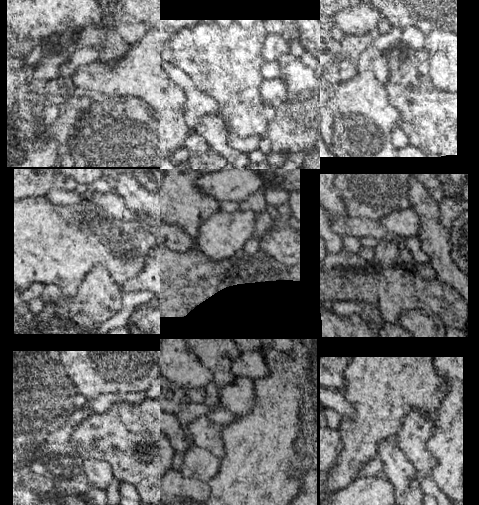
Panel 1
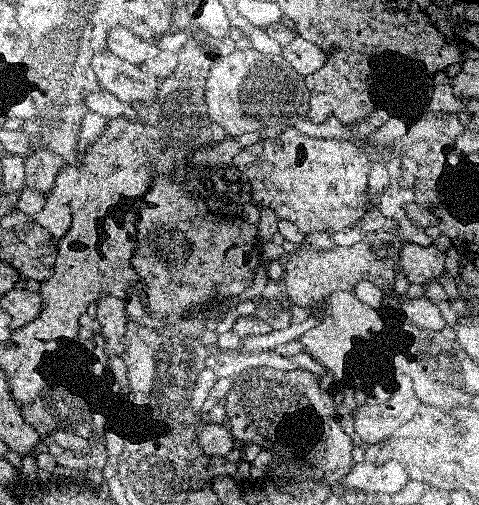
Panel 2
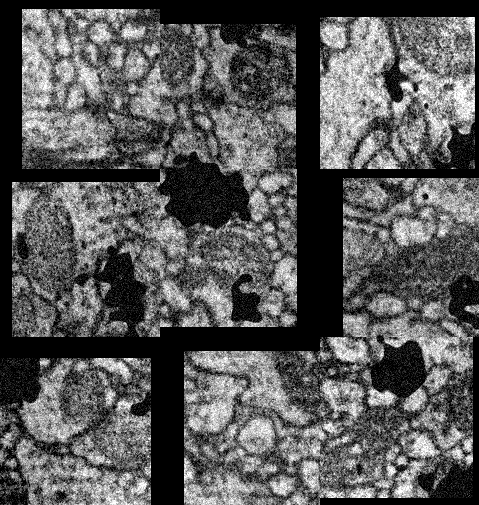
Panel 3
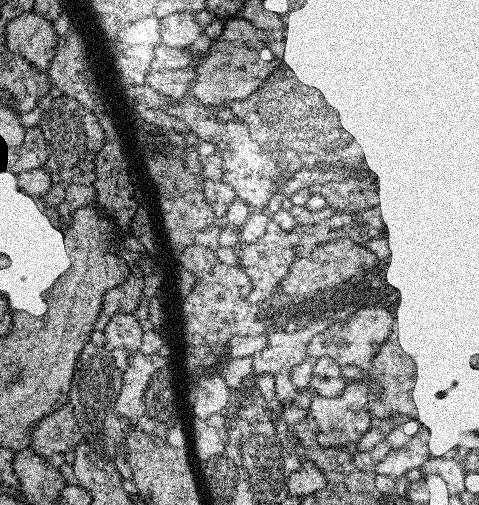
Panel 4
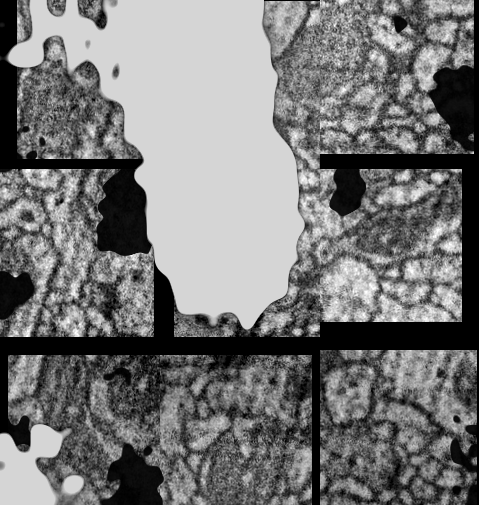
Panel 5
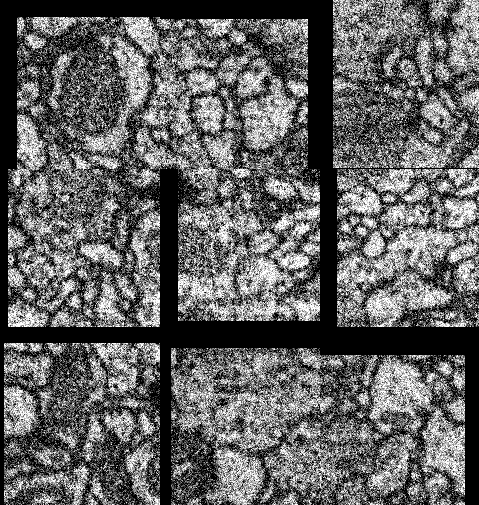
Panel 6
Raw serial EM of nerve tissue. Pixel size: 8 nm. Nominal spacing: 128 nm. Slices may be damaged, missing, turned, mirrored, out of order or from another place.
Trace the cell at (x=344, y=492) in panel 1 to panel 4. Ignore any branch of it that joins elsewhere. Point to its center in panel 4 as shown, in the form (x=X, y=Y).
(x=126, y=299)

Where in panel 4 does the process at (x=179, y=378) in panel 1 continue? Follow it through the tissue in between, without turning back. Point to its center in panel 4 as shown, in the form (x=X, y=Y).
(x=15, y=76)

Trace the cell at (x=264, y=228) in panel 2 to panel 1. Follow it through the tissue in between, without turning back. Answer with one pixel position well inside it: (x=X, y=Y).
(x=98, y=473)

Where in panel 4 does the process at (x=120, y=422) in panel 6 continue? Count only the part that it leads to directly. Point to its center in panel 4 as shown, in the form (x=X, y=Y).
(x=123, y=330)

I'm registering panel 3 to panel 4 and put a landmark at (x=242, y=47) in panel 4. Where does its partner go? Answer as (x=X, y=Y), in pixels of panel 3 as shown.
(x=67, y=387)

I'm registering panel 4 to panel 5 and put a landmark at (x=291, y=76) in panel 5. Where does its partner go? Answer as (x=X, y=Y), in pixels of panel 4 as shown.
(x=260, y=112)

